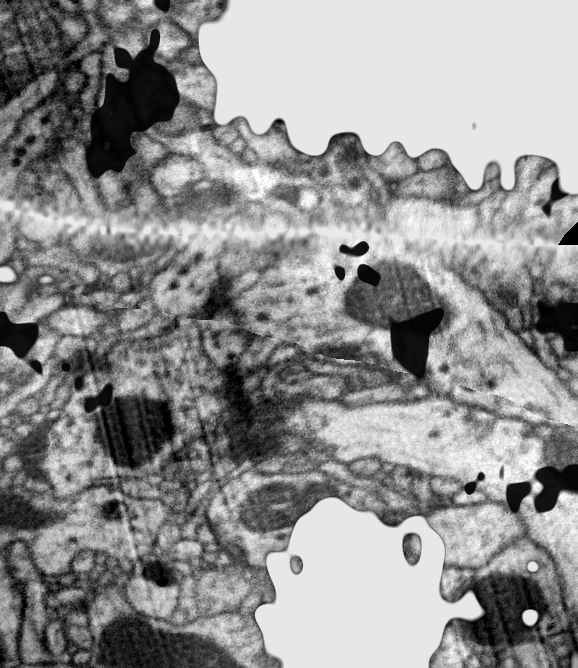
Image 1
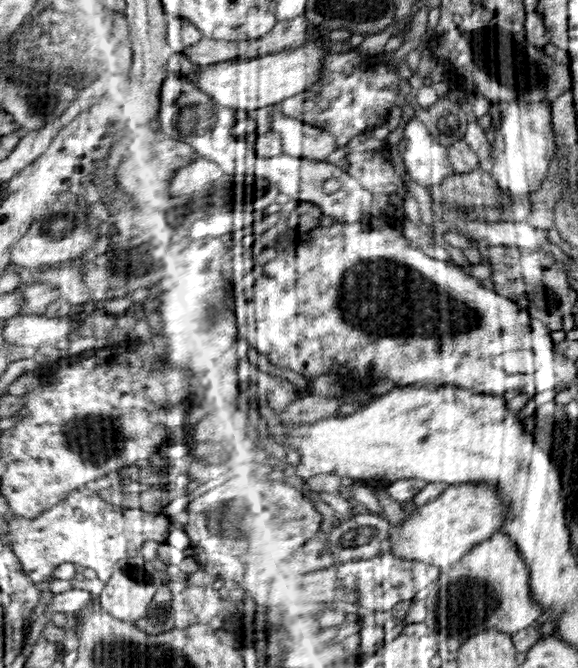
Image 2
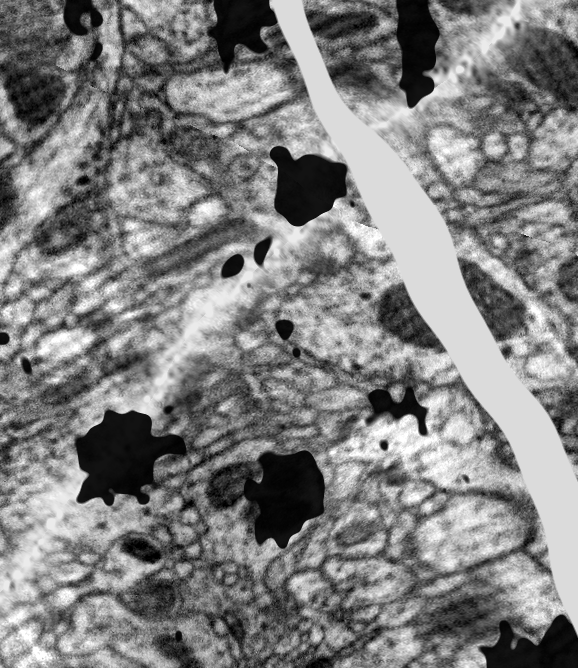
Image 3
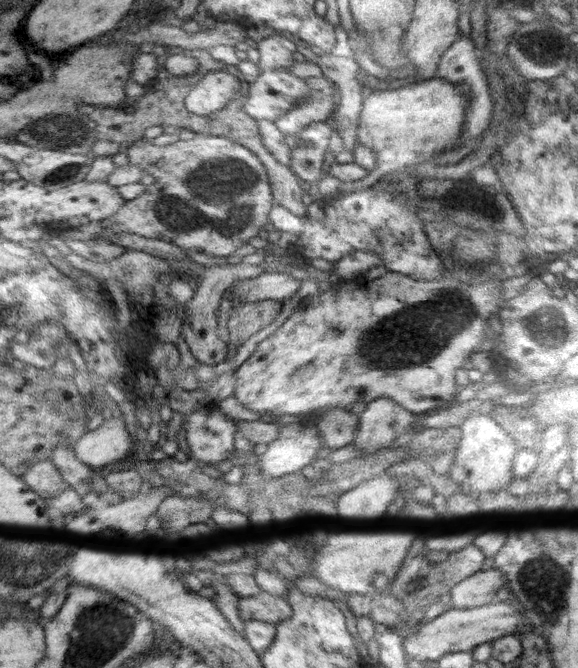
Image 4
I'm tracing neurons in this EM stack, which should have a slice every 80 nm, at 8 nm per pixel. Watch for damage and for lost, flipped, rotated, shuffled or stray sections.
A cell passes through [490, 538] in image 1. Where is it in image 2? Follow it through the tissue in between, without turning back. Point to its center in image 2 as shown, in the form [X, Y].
[445, 530]

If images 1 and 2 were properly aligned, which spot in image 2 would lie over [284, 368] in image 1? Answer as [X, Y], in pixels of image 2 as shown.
[246, 363]

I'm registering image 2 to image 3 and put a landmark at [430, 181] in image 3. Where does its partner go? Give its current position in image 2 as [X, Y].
[399, 188]

